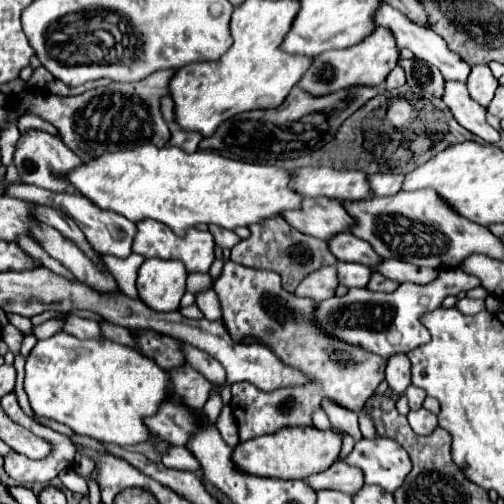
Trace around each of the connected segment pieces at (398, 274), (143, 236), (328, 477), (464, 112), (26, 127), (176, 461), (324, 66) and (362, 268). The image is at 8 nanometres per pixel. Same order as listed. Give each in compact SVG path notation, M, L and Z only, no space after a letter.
M384 259L384 265L380 265L380 269L376 269L380 273L384 273L384 277L394 279L398 283L418 283L418 285L428 285L438 277L436 269L420 269L416 265L408 265L404 261L392 261L392 259Z
M144 219L136 223L138 233L134 237L134 245L132 251L150 259L150 257L158 257L158 259L178 259L186 265L188 273L208 273L216 255L214 255L214 237L208 231L202 229L188 229L188 233L184 237L172 233L172 229L168 229L166 225L160 225L160 221L152 221L152 219Z
M334 461L330 469L326 469L324 473L312 475L306 481L308 485L312 485L314 491L336 489L354 497L364 487L364 473L352 465L346 465L344 461Z
M446 81L442 101L448 105L456 121L468 129L470 133L478 135L486 143L496 143L500 139L498 131L486 123L486 109L480 107L466 89L466 83L462 81Z
M24 115L20 121L18 121L18 129L20 129L20 133L24 135L26 131L30 131L30 129L38 129L38 131L44 131L44 133L50 133L50 135L58 135L58 129L54 127L54 125L50 125L50 123L44 123L40 117L36 117L36 115Z
M172 445L168 449L168 453L164 453L162 463L164 463L164 467L188 471L188 473L194 473L196 477L202 477L202 465L196 461L196 457L192 457L188 447L176 447L176 445Z
M374 29L372 35L362 39L358 45L352 45L348 49L340 51L326 51L312 59L310 69L304 73L304 77L298 81L298 87L314 97L330 95L346 87L378 87L382 85L384 77L396 67L398 63L398 47L394 37L388 33L388 29Z
M338 261L336 267L338 267L340 283L346 285L348 289L366 287L370 277L372 277L372 269L368 269L366 265L360 265L360 263L342 263L342 261Z

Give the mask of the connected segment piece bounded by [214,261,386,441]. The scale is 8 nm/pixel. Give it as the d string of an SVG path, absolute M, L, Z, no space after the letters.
M226 261L222 275L214 281L214 291L218 293L222 321L232 341L242 343L246 337L254 337L280 357L286 367L298 369L308 377L306 385L274 391L262 391L248 381L234 383L230 407L240 441L272 435L284 427L312 427L312 413L322 409L324 399L358 411L384 379L386 359L322 331L316 323L316 301L286 291L278 273Z

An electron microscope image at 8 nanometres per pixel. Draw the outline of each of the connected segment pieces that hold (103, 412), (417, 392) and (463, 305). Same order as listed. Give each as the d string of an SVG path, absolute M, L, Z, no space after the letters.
M56 333L48 339L38 341L38 345L30 351L26 359L24 391L30 399L32 409L38 415L60 421L78 435L86 435L98 441L128 447L128 445L138 445L150 439L150 429L146 427L144 419L150 415L156 415L160 405L170 399L172 381L168 371L164 371L154 359L146 357L134 347L114 343L106 337L78 339L68 333Z
M410 385L410 387L406 389L404 395L406 395L408 403L410 403L410 409L420 409L420 407L422 407L422 401L424 401L424 397L426 397L424 389L414 387L414 385Z
M462 297L460 301L456 301L454 307L456 307L460 313L464 313L464 315L476 315L476 313L486 311L484 299L470 299L470 297Z

